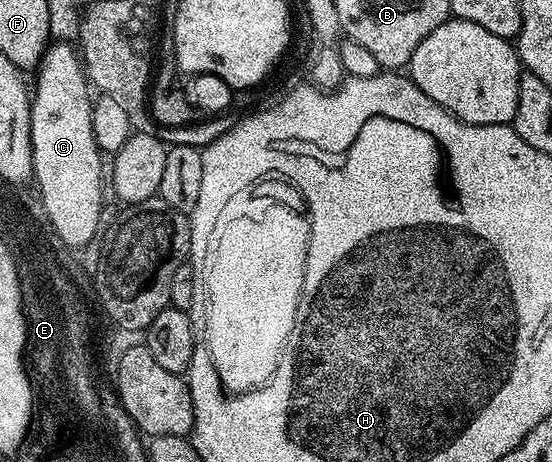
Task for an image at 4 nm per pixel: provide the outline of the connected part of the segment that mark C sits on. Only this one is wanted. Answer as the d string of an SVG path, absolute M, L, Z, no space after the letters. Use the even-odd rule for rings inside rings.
M53 49L46 50L46 54L42 57L42 64L36 70L38 82L32 85L32 96L30 98L30 145L34 149L34 158L36 158L36 176L42 177L42 189L44 194L44 207L50 209L48 216L52 218L53 226L57 226L60 235L66 237L66 241L91 241L99 236L100 225L98 229L98 220L102 217L102 181L104 185L104 165L102 169L103 154L96 143L96 135L92 131L92 91L86 85L86 80L82 78L82 73L78 73L78 61L74 61L74 53L70 53L70 49Z

